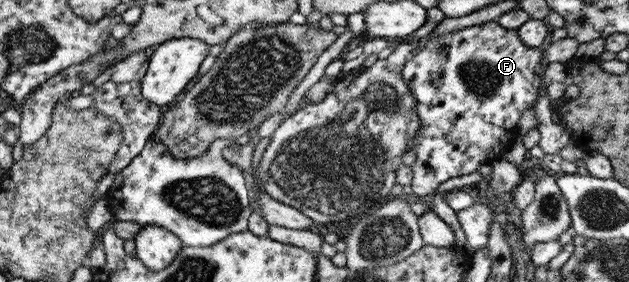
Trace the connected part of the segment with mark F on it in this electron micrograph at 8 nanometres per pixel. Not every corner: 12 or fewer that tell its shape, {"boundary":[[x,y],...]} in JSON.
{"boundary":[[496,21],[428,37],[411,183],[503,158],[546,85],[542,48]]}

